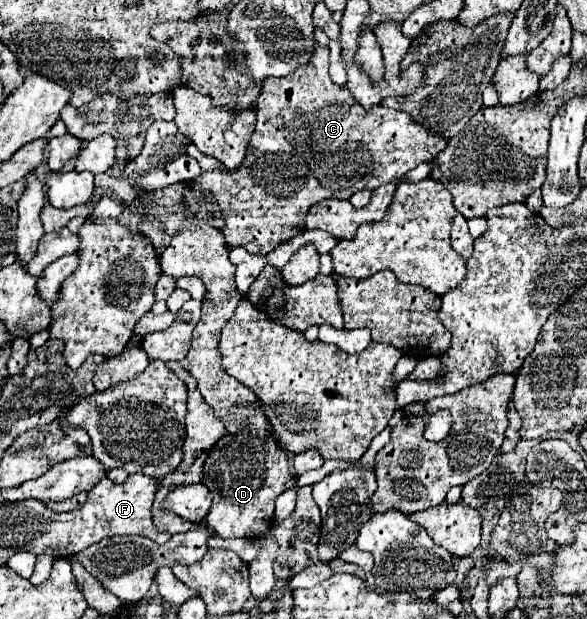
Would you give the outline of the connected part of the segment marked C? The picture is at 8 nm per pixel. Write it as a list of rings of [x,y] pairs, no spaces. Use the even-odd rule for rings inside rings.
[[[317,41],[309,63],[297,67],[285,79],[269,77],[261,87],[257,99],[257,127],[241,167],[233,171],[213,169],[193,179],[193,187],[205,191],[205,195],[213,195],[213,201],[221,207],[221,217],[225,219],[221,233],[231,249],[245,247],[249,253],[267,255],[303,231],[307,211],[321,199],[349,199],[361,189],[373,191],[383,183],[399,181],[413,167],[423,161],[433,161],[433,155],[447,147],[445,139],[427,135],[405,111],[387,109],[385,105],[363,109],[347,87],[335,85],[329,79],[329,49],[321,47]]]

